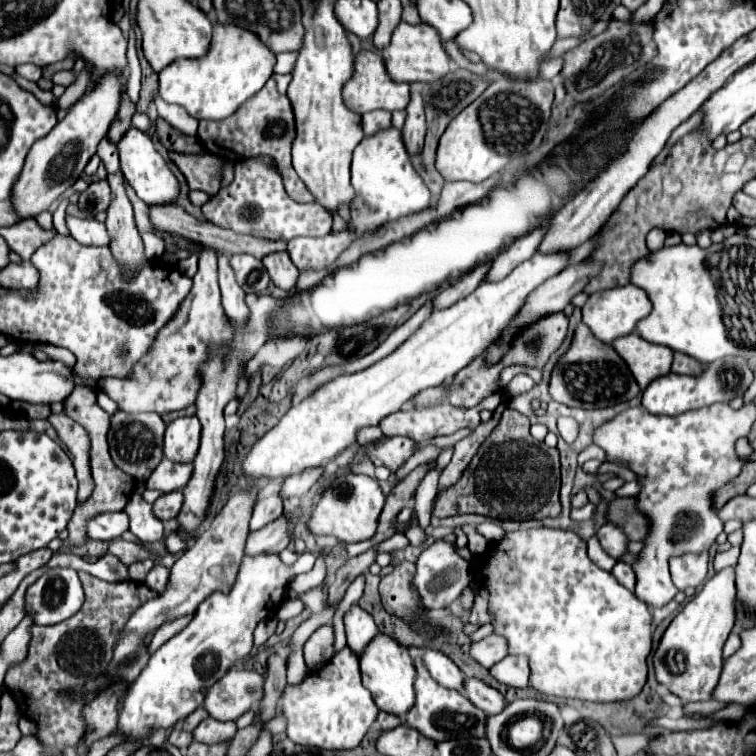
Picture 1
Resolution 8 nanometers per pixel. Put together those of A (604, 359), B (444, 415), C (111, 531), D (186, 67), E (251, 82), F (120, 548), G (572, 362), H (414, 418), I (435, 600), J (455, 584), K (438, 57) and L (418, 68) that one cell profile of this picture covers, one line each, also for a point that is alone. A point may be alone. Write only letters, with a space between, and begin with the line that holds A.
A G
B H
C
D E
F
I J
K L

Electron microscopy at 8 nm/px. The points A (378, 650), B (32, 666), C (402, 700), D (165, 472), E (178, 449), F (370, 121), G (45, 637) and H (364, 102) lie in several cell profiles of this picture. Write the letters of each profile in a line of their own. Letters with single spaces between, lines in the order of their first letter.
A C
B G
D
E
F
H

